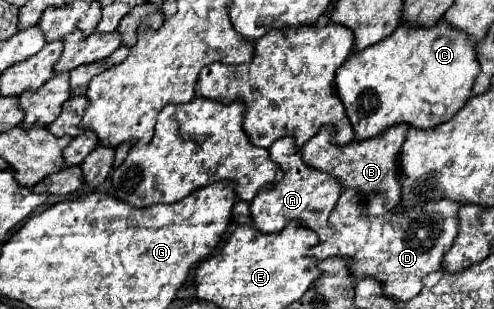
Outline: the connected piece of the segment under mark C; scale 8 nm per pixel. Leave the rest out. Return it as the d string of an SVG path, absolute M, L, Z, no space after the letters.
M446 21L430 29L402 23L390 37L346 59L336 71L336 93L352 123L354 141L362 141L398 123L430 129L448 121L470 99L478 73L476 49L466 33L452 29Z

